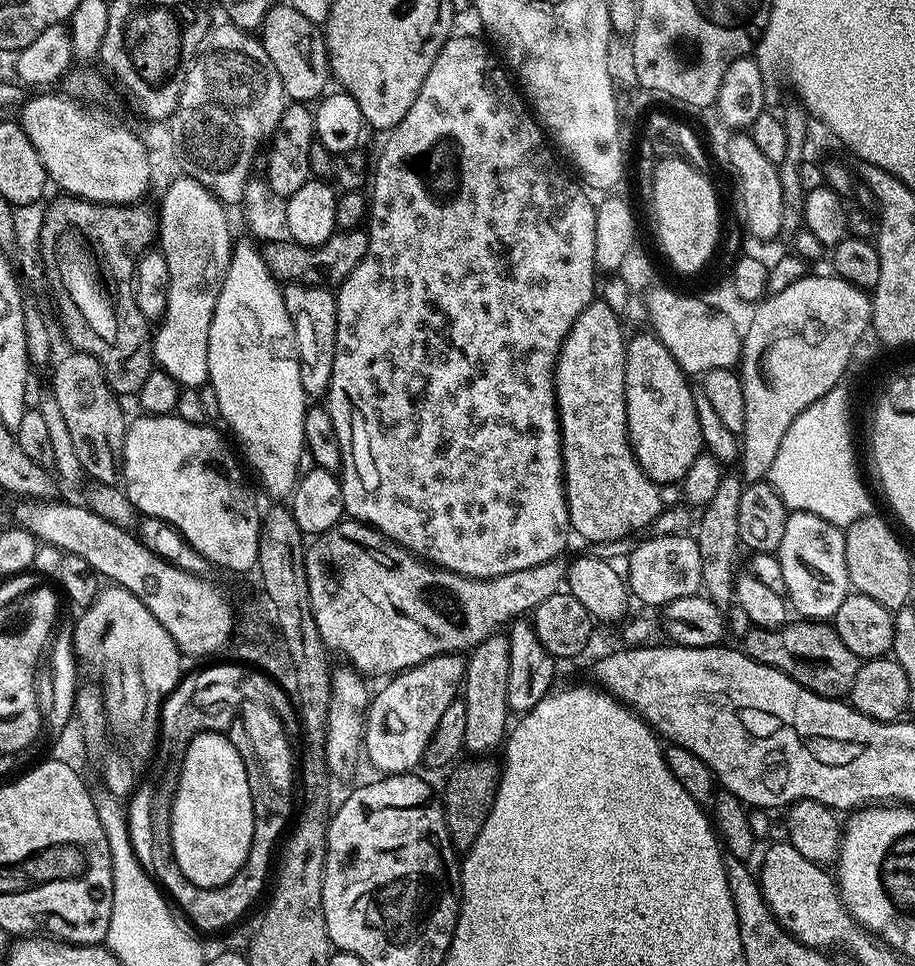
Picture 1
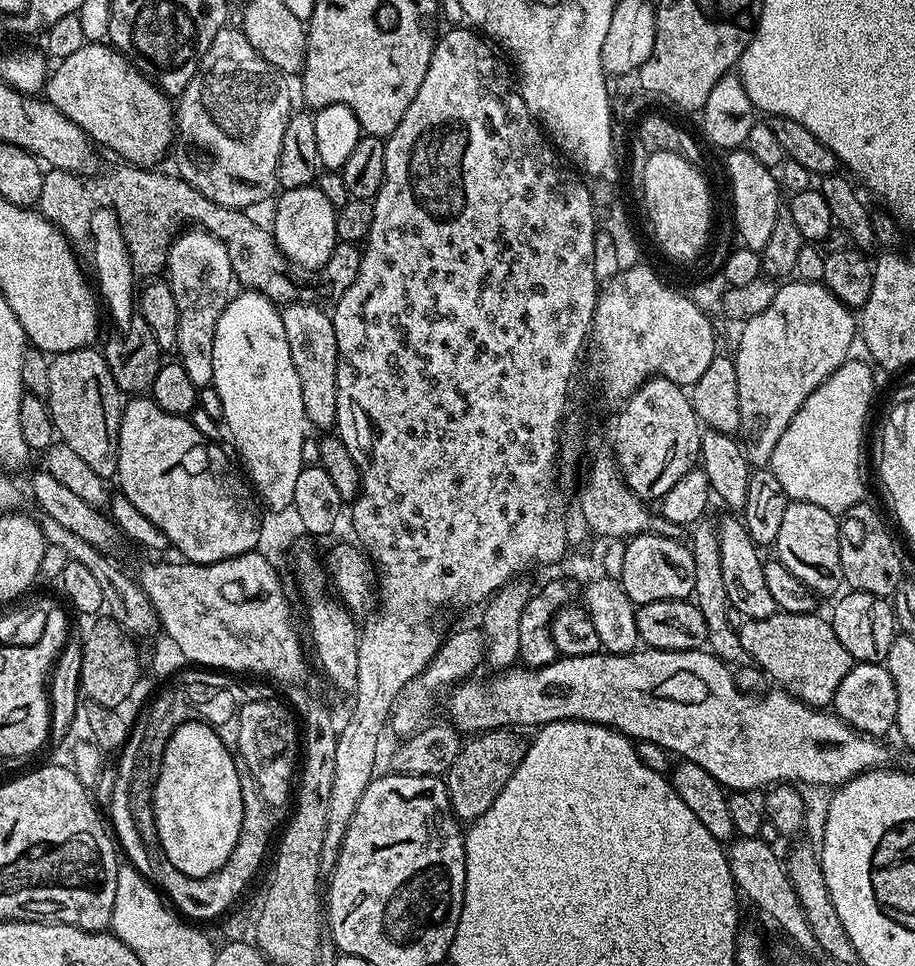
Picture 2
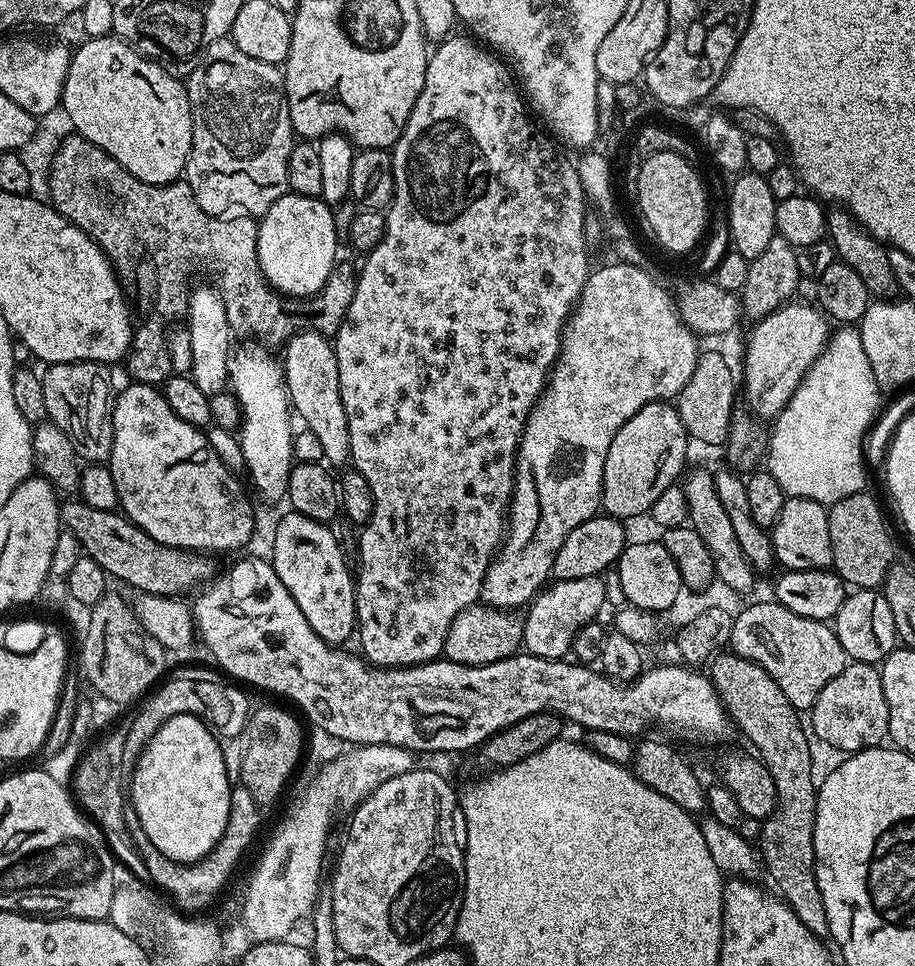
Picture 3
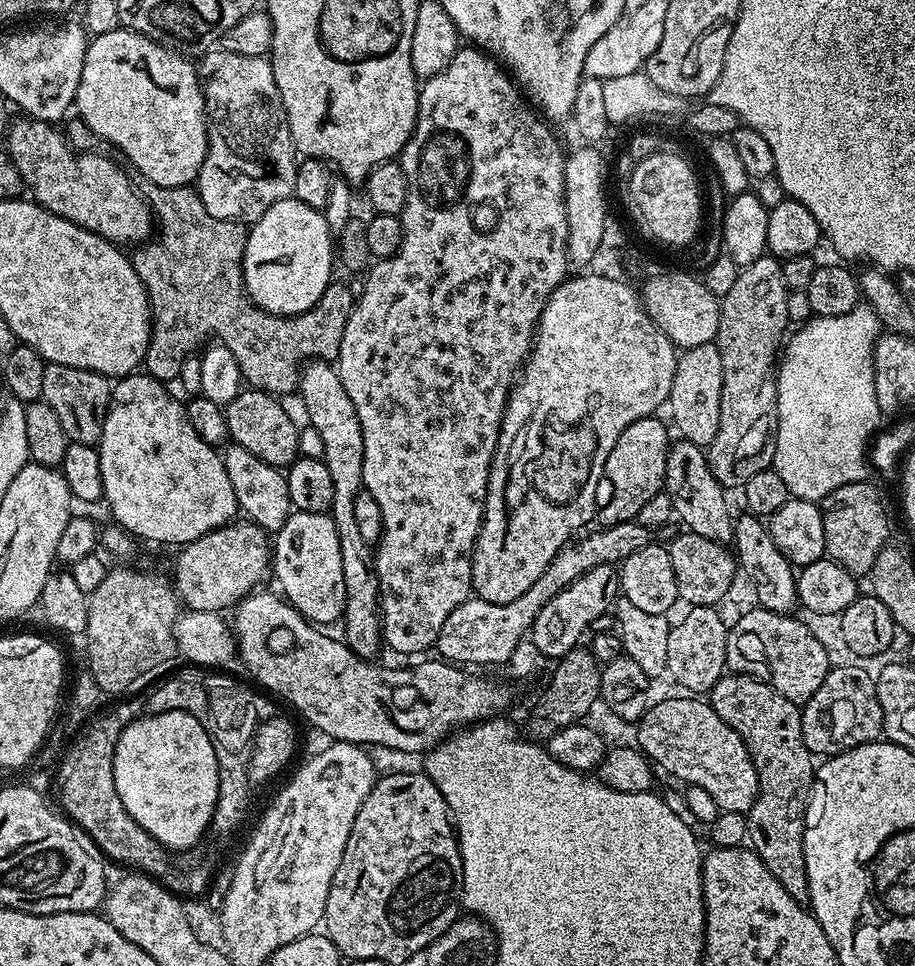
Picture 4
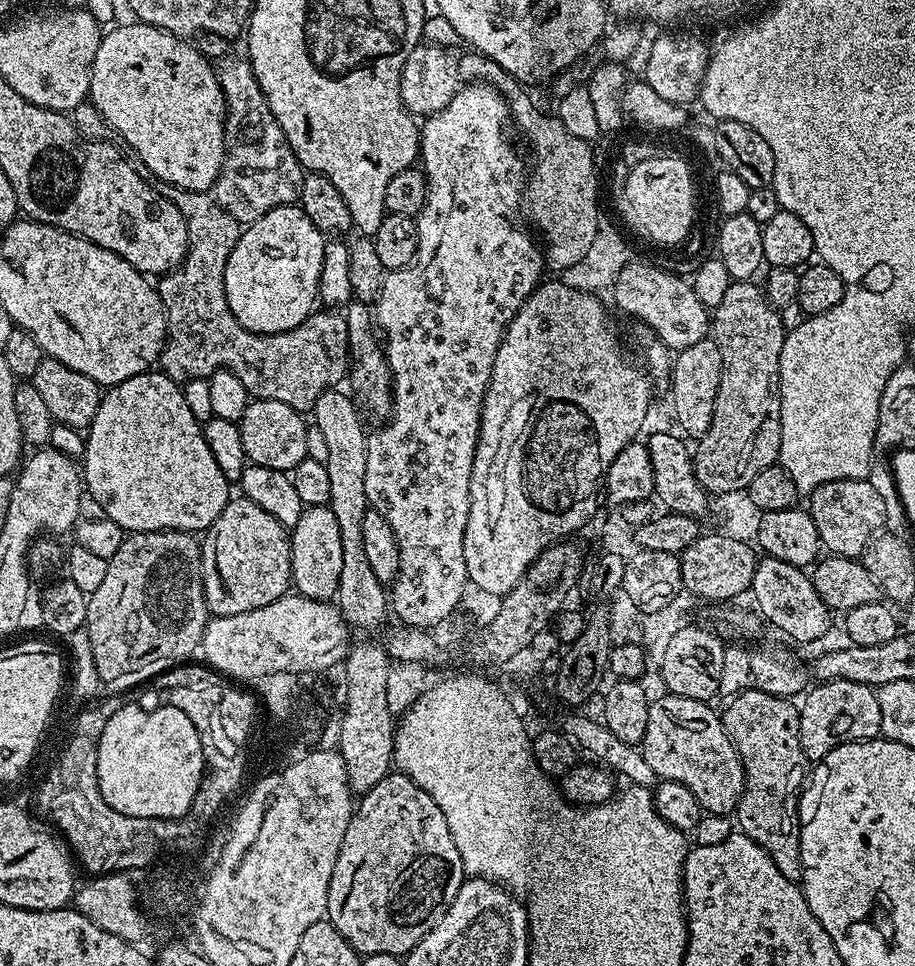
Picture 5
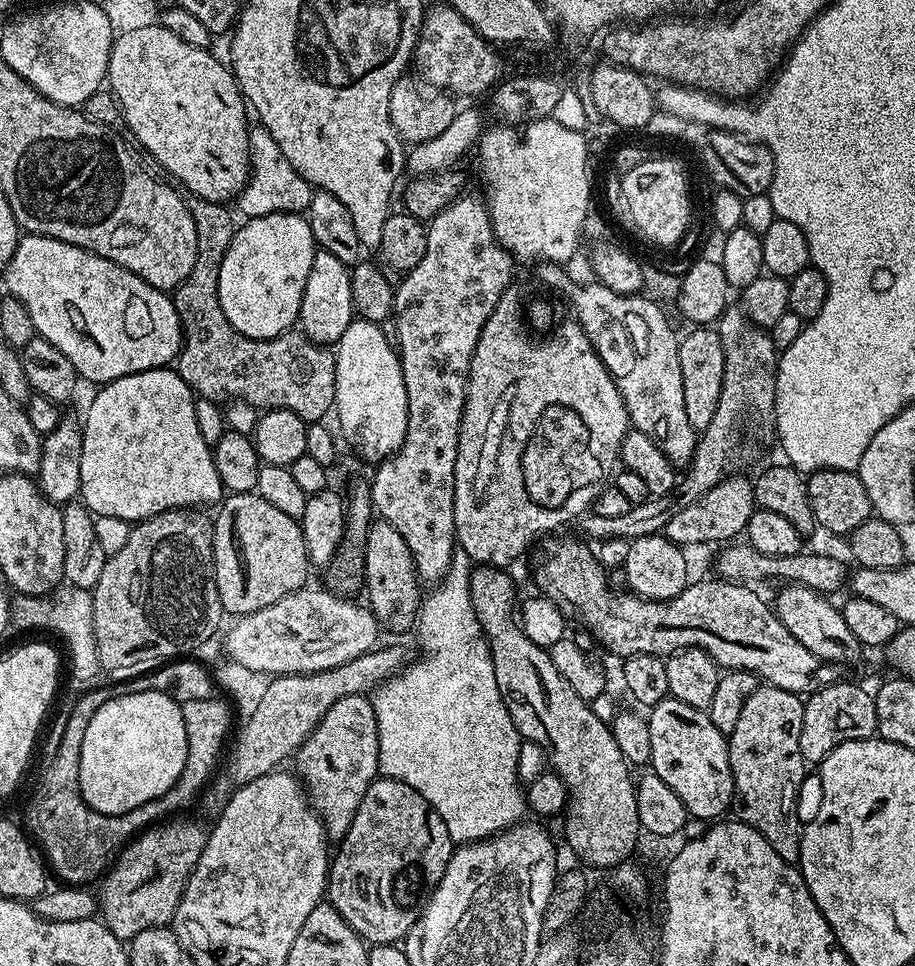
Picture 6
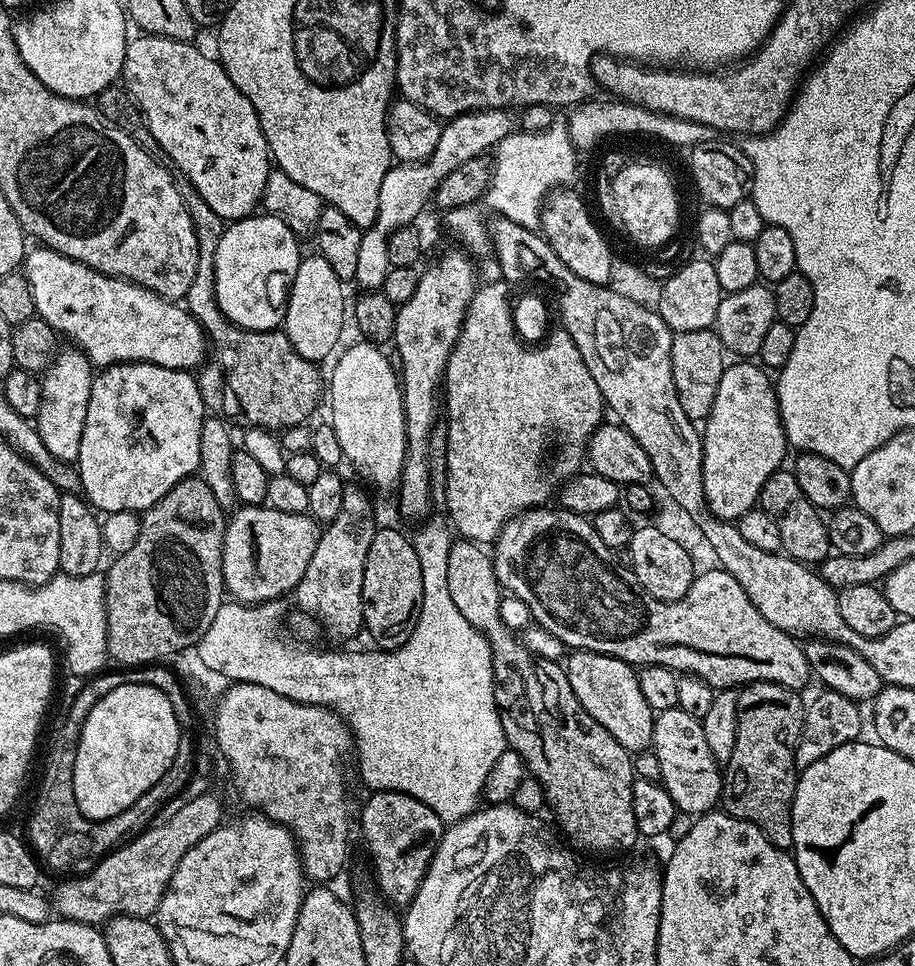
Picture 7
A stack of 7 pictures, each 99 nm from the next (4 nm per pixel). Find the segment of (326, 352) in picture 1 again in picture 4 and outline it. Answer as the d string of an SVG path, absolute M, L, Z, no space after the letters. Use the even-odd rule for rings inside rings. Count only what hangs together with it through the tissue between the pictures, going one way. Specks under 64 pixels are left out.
M310 360L301 367L298 397L308 411L307 423L318 430L322 438L326 470L330 470L330 479L334 482L334 502L330 513L334 526L338 530L338 546L342 546L342 578L346 582L346 606L342 617L344 633L342 639L349 650L365 658L375 657L375 652L382 648L382 633L380 630L380 591L376 577L376 562L373 545L362 539L356 520L354 519L354 498L364 488L362 474L362 426L358 426L358 414L354 410L354 402L350 402L350 394L346 394L346 386L342 386L340 374L327 360Z

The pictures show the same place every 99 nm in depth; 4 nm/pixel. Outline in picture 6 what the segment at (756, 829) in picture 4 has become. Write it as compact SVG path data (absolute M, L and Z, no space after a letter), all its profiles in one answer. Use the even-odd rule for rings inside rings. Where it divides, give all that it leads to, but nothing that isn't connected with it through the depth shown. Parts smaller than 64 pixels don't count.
M772 684L756 688L742 706L738 726L726 737L730 770L734 778L735 819L758 830L787 864L800 858L802 819L796 813L796 799L804 784L806 761L802 758L802 714L804 700L795 692L787 692Z

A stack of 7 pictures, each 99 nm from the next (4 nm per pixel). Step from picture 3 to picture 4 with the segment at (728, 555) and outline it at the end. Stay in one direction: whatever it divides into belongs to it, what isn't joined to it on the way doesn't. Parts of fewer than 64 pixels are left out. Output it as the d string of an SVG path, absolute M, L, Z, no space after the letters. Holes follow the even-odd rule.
M683 438L677 441L677 444L675 441L668 449L663 487L663 491L672 500L675 519L681 520L691 535L710 538L727 545L734 536L734 512L728 509L728 500L724 497L726 489L714 478L705 449Z

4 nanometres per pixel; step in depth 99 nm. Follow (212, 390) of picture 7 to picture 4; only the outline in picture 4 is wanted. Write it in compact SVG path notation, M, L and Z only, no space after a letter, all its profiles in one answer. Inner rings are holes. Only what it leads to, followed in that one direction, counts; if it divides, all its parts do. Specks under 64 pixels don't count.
M145 183L142 188L142 195L148 201L155 223L158 225L158 231L154 238L139 245L135 249L136 253L131 253L130 259L134 270L138 274L138 278L142 282L142 286L148 289L148 305L152 307L152 338L148 342L148 349L144 355L142 365L143 371L147 375L153 376L154 379L161 382L175 381L179 377L182 370L182 362L186 362L186 358L190 355L199 353L201 349L209 343L210 338L215 338L219 343L226 346L226 350L230 350L230 354L234 354L234 358L240 367L240 375L243 383L249 389L257 392L270 392L277 398L284 398L287 392L295 393L300 383L300 370L302 365L310 360L327 360L335 361L340 355L340 343L342 342L342 334L346 330L346 322L352 313L352 305L354 303L354 292L351 292L344 284L333 282L322 294L322 298L318 298L318 302L310 310L306 310L301 316L271 316L268 312L264 312L261 308L256 307L251 300L248 299L247 292L244 291L244 275L242 274L242 258L246 250L246 242L248 241L248 228L241 224L238 220L219 220L214 218L206 210L206 206L202 206L202 198L196 192L195 187L185 186L182 188L163 188L157 184Z

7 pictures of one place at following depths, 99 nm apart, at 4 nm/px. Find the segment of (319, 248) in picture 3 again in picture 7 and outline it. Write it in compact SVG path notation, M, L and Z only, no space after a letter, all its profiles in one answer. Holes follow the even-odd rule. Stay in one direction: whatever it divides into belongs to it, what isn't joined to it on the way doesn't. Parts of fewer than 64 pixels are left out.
M267 214L243 216L227 225L218 242L218 254L214 254L214 278L216 279L216 301L227 320L251 332L271 332L284 322L284 311L288 305L290 286L298 274L302 259L301 241L282 222L282 218Z

